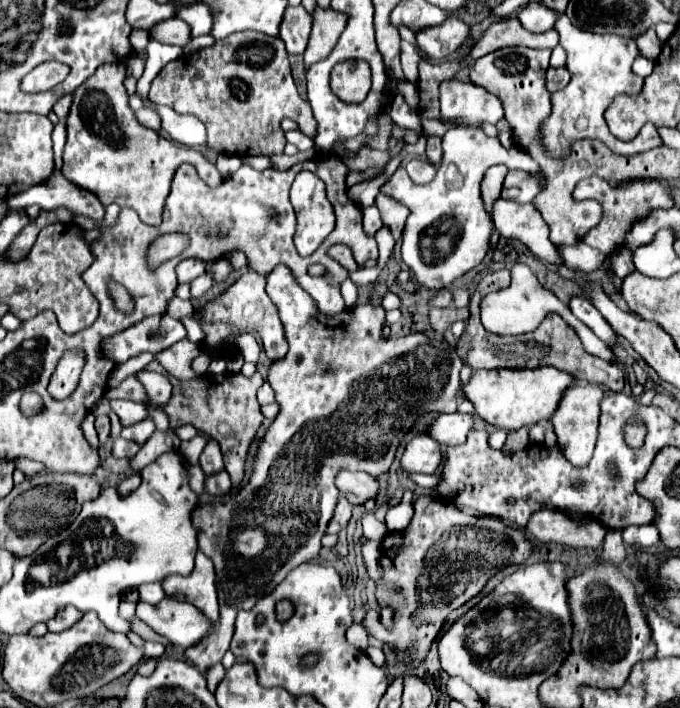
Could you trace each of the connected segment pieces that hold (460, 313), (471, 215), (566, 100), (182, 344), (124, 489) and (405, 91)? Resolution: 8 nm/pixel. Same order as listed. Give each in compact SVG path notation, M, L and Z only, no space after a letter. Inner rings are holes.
M432 307L430 313L428 313L428 321L430 321L430 327L436 331L436 333L444 333L448 329L448 325L456 323L456 321L466 321L468 319L468 309L436 309Z
M456 127L442 137L444 157L436 171L434 181L428 185L416 185L408 177L404 167L398 167L392 179L382 187L410 209L406 227L402 233L402 261L410 269L416 287L428 291L448 289L458 277L478 267L488 253L488 237L494 229L490 215L480 201L480 181L488 167L496 163L510 165L510 169L526 171L532 177L541 178L540 165L522 149L504 149L496 137L488 137L476 127Z
M558 15L554 23L554 31L560 35L560 45L564 47L568 55L568 71L572 73L572 81L568 87L552 95L552 113L550 117L540 125L540 141L546 153L554 159L562 159L570 153L572 143L576 139L586 139L586 137L602 137L602 141L620 155L632 155L640 151L648 151L652 147L662 145L658 131L654 125L644 125L640 133L632 141L620 141L612 137L608 123L604 119L606 109L618 95L638 95L644 79L632 73L632 61L638 57L636 41L624 41L622 37L616 35L594 35L594 33L584 33L576 29L566 15Z
M182 339L174 343L172 347L164 349L162 353L156 353L154 359L176 379L194 379L196 373L190 369L190 363L194 357L202 353L202 347L198 343L190 343L188 339Z
M132 473L128 479L124 479L124 481L118 485L118 491L126 497L126 495L130 495L130 491L134 491L138 485L140 485L140 475L138 475L138 473Z
M396 81L396 89L404 95L404 101L406 101L412 109L418 107L418 97L416 97L416 85L414 85L414 83L404 83L404 85L400 85L400 83Z

